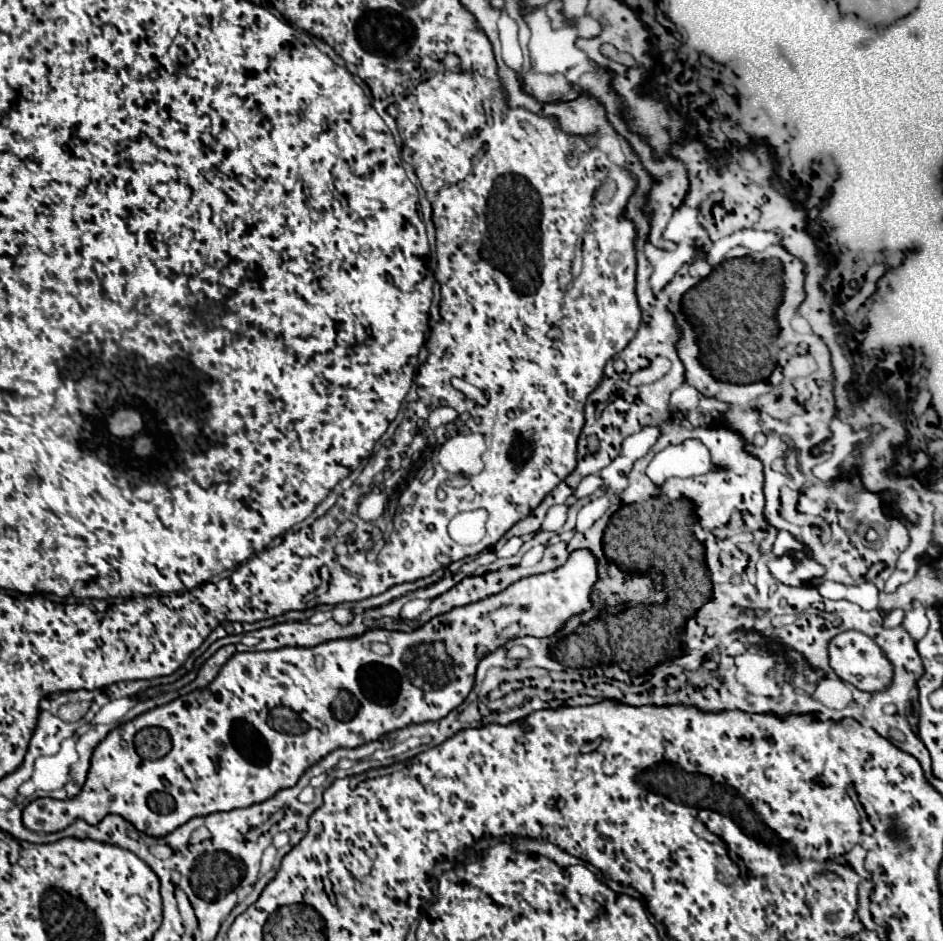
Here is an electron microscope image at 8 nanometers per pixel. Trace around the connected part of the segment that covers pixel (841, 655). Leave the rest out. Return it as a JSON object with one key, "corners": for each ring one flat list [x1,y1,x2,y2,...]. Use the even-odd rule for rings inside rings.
{"corners":[[845,631,831,639,829,645,829,661,835,673,845,682,851,683,858,689,866,692,883,691,887,685,891,685,893,677,893,665,883,657,883,649,871,641,871,637,859,633,859,631]]}

